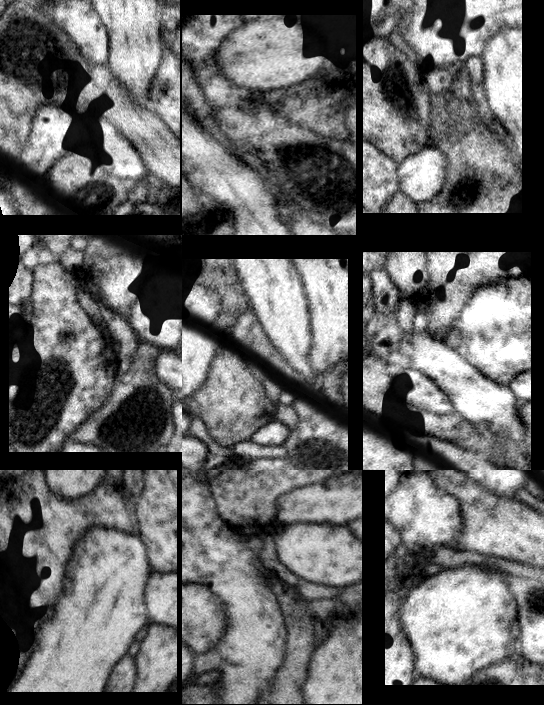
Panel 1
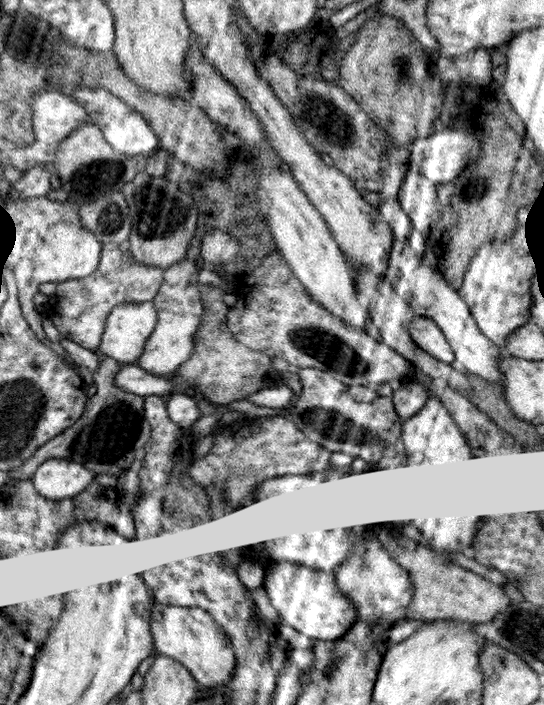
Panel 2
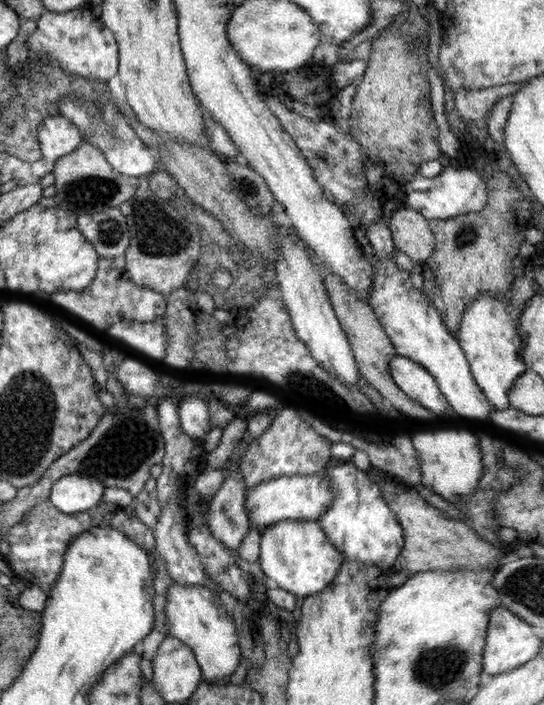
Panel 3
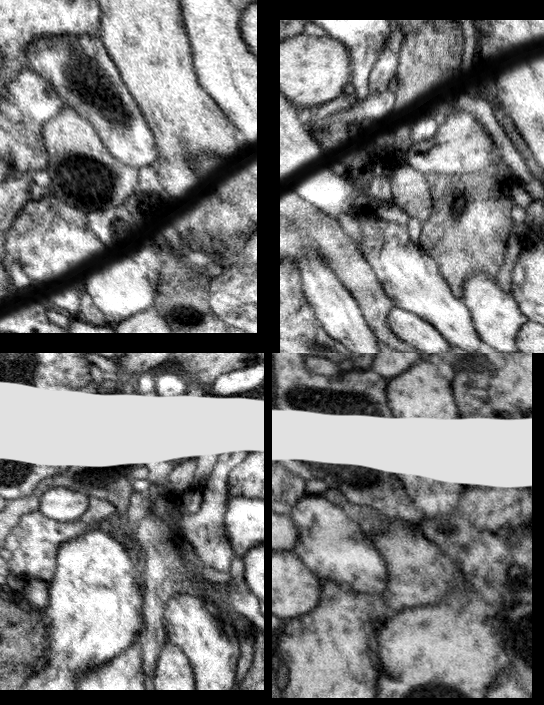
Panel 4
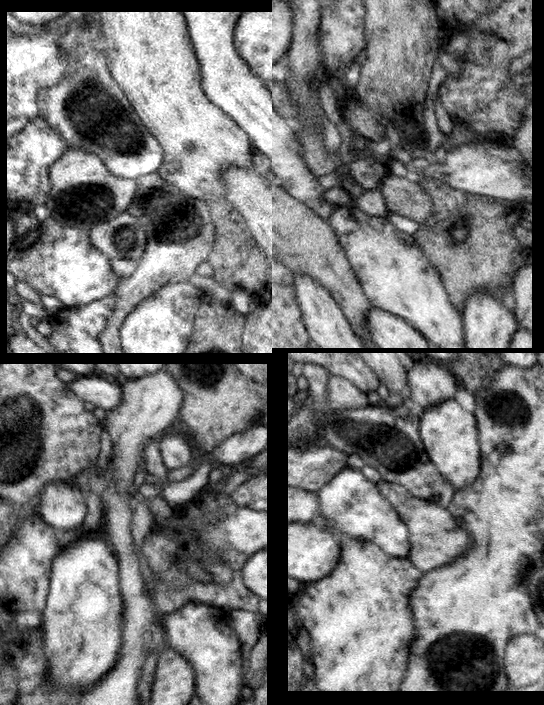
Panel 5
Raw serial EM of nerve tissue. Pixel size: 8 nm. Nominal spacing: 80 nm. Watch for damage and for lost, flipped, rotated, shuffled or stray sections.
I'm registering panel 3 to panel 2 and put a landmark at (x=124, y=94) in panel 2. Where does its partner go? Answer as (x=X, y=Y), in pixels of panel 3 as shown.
(x=129, y=121)

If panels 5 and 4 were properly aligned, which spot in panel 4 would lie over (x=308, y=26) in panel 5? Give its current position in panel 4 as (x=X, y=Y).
(x=351, y=69)

